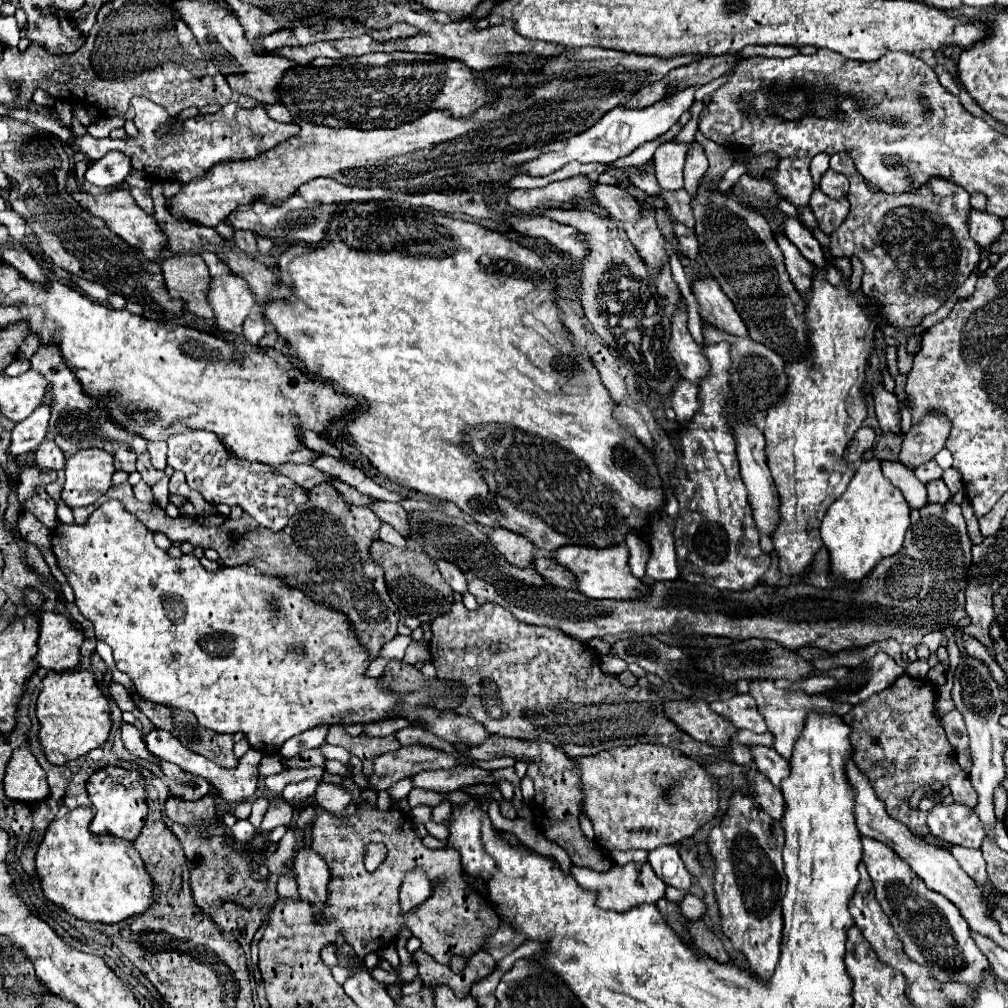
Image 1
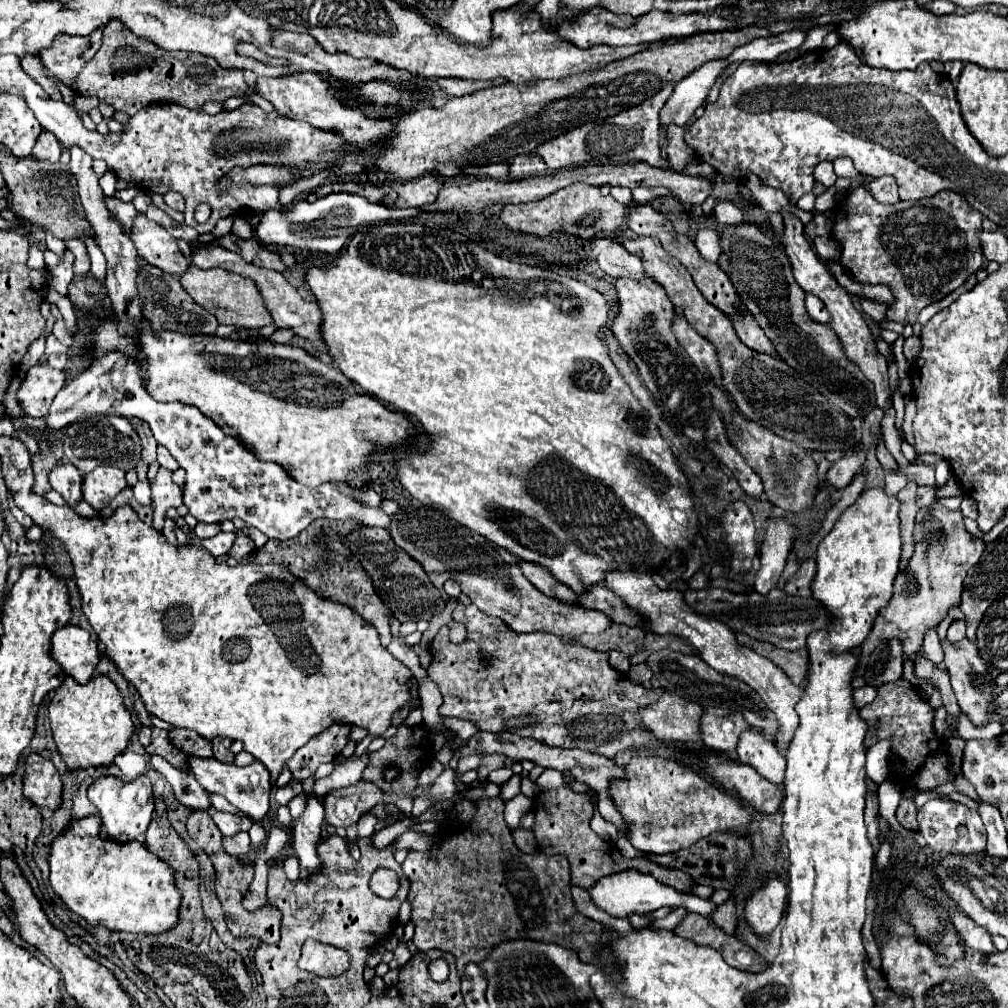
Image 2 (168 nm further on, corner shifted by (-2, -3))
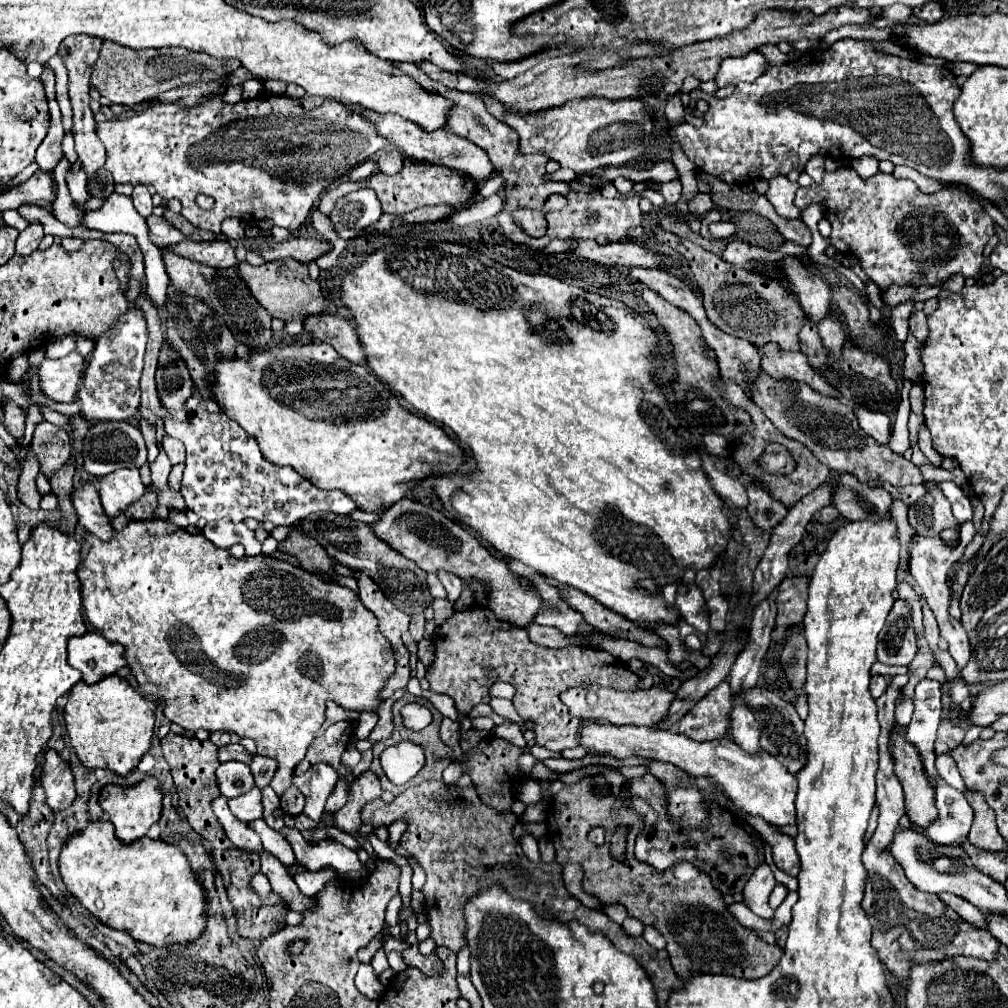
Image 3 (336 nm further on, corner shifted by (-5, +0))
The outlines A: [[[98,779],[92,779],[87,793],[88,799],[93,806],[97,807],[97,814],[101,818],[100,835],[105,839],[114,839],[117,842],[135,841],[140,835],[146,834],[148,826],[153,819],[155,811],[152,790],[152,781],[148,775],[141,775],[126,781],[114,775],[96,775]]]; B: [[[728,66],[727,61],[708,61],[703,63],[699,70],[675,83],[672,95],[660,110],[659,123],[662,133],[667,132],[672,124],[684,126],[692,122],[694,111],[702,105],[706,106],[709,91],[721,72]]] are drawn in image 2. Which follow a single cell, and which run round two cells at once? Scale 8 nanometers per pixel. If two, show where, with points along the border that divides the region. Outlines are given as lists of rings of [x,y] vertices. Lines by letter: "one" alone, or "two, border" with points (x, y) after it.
A: one
B: one

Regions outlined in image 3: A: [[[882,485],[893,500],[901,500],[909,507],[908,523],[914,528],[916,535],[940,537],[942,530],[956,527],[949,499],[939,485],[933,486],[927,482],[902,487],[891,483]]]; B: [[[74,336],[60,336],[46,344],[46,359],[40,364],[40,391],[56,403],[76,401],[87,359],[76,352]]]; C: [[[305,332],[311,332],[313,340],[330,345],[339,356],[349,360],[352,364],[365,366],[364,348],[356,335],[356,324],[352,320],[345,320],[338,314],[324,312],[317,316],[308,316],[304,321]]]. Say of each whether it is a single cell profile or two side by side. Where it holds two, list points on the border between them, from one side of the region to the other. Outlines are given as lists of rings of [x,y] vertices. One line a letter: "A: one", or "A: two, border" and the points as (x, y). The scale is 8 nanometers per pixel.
A: two, border (924, 484), (925, 493), (919, 500), (908, 506)
B: two, border (74, 351), (58, 358), (46, 358)
C: one

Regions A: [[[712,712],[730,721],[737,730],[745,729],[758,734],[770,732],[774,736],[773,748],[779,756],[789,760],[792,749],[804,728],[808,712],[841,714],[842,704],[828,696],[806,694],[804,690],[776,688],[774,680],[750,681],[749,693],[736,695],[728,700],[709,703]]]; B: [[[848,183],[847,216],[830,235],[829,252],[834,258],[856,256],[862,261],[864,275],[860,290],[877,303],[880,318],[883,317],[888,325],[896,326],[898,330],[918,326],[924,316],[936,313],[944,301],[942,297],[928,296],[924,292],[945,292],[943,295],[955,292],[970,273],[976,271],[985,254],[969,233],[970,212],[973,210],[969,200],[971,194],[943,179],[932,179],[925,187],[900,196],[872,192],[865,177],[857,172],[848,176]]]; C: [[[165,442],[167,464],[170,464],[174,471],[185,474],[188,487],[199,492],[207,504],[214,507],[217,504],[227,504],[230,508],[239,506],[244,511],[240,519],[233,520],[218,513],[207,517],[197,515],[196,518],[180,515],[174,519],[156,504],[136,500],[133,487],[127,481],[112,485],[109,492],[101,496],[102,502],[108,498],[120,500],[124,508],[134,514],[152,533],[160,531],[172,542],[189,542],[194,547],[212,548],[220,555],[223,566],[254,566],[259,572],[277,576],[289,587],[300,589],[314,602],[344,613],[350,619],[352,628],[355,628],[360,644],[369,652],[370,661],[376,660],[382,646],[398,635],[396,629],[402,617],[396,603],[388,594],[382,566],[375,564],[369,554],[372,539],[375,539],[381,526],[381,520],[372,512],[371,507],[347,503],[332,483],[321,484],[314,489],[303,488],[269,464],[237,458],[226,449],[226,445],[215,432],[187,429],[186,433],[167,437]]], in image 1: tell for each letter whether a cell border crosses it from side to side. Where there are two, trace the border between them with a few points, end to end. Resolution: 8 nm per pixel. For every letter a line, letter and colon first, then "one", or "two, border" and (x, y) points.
A: two, border (749, 692), (757, 711), (767, 730)
B: one
C: two, border (309, 489), (308, 501), (280, 530), (268, 530), (249, 514), (244, 513)

